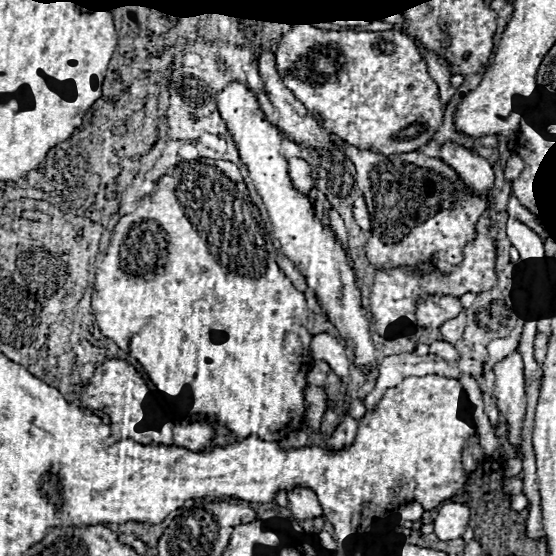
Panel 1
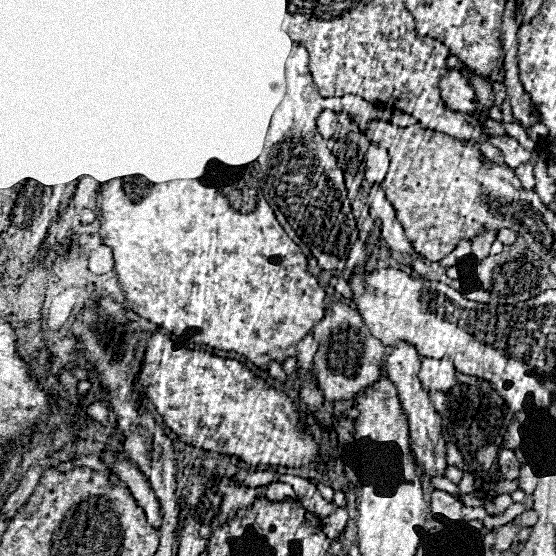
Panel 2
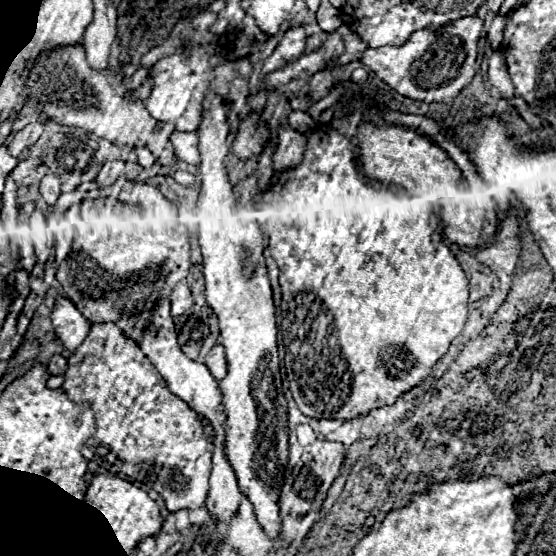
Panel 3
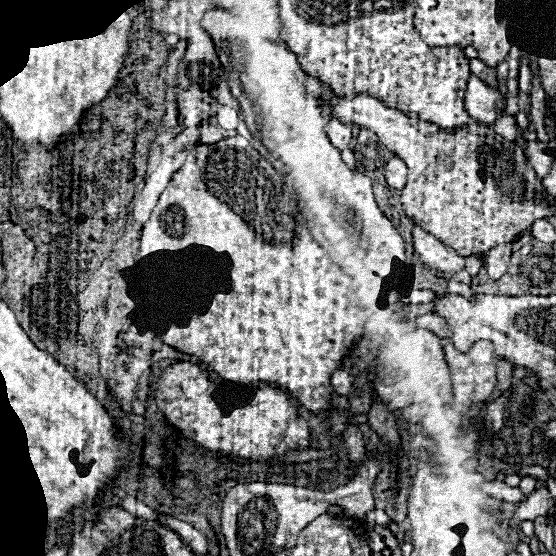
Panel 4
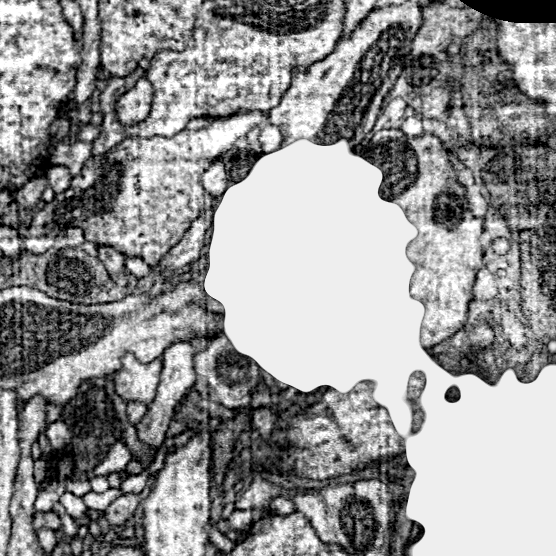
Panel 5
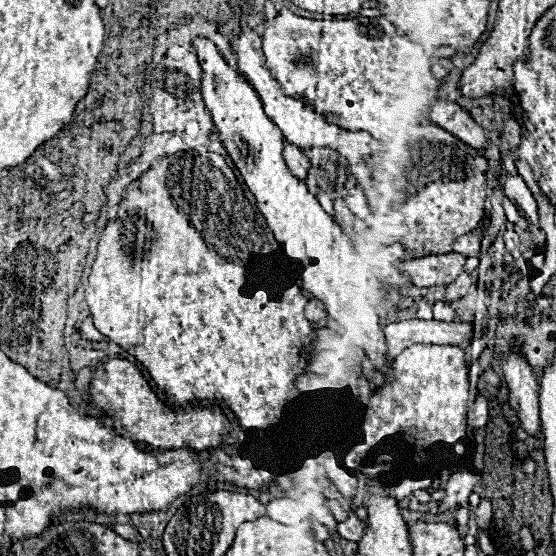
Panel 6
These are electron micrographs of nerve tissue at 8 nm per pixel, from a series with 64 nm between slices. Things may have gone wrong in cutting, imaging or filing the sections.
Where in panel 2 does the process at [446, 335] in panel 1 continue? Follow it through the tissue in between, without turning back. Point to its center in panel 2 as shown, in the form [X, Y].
[481, 246]

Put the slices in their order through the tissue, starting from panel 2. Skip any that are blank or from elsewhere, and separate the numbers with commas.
2, 5, 4, 3, 6, 1

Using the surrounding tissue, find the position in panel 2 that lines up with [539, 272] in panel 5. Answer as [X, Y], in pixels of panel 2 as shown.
[46, 241]

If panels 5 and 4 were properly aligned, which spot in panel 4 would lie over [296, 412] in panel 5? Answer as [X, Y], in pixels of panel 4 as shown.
[320, 418]

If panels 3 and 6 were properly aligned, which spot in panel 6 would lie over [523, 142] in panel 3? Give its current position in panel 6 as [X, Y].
[89, 489]

